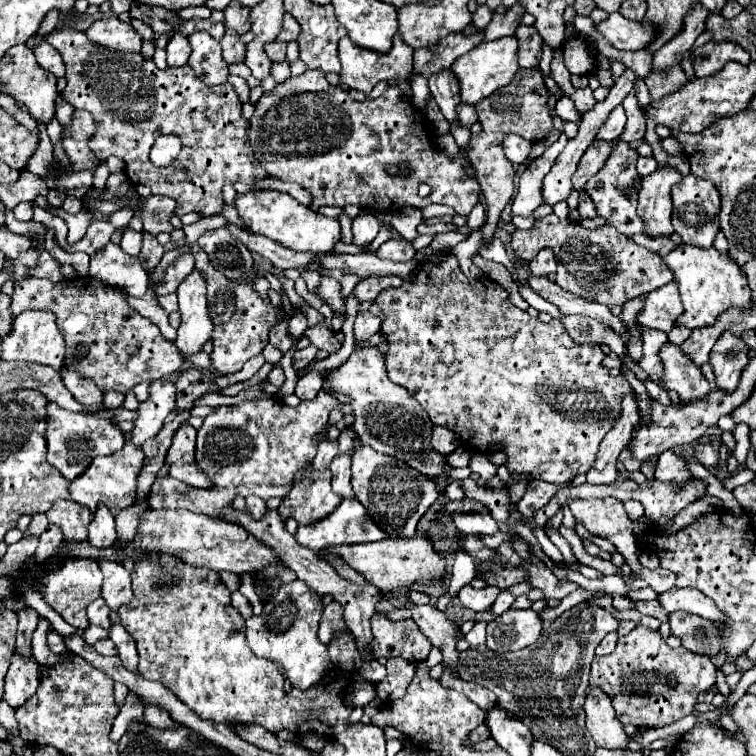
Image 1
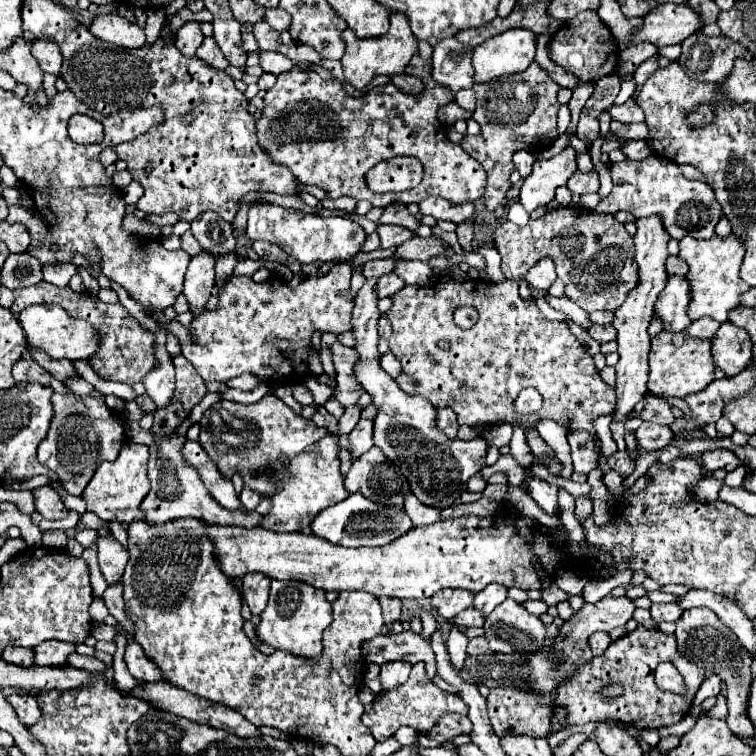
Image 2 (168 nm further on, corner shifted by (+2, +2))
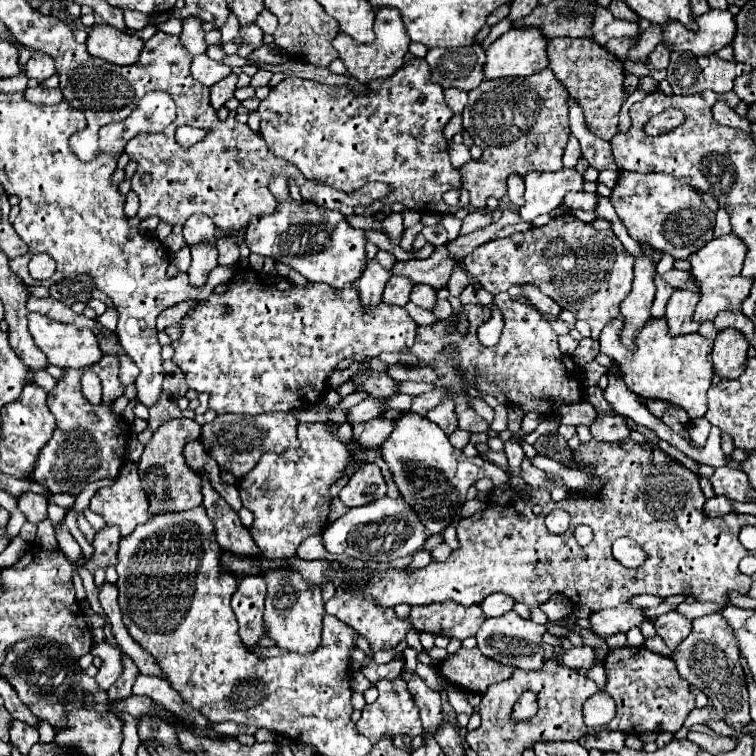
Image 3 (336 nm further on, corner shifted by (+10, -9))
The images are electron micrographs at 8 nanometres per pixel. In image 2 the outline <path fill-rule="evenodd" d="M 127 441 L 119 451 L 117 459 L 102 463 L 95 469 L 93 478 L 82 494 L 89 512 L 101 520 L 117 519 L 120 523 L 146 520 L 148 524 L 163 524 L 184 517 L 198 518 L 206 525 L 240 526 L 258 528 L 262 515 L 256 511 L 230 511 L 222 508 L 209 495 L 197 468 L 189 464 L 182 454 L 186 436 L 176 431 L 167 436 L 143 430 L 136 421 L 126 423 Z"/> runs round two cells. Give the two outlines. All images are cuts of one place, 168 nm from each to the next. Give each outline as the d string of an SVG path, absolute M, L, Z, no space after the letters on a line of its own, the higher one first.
M128 420L126 435L128 441L144 444L150 451L148 460L150 492L140 504L146 523L163 524L170 520L192 517L203 520L206 525L240 526L240 528L249 529L260 527L262 515L258 512L225 510L216 500L213 500L203 485L197 468L183 457L182 448L185 445L186 436L181 436L176 431L167 436L158 436L154 432L143 430L138 422Z
M126 441L119 451L117 459L111 463L102 463L95 469L93 478L88 482L82 494L83 500L89 512L99 516L101 520L117 519L120 523L144 520L144 513L140 504L150 492L150 480L148 477L148 460L150 451L144 444Z

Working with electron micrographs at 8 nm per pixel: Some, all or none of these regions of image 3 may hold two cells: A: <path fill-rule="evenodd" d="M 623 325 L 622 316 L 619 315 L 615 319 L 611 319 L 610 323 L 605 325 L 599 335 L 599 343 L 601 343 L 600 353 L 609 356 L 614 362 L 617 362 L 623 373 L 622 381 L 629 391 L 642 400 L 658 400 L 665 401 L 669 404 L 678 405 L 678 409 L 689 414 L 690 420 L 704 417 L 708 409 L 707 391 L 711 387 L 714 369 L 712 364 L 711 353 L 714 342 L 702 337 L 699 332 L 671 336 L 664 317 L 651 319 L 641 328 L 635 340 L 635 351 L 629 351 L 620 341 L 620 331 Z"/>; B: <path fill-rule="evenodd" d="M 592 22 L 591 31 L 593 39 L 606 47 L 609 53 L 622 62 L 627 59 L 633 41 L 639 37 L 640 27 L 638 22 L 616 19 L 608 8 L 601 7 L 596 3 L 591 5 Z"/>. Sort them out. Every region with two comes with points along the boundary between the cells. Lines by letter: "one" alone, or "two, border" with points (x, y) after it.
A: one
B: two, border (633, 40), (626, 35), (614, 36), (603, 45)

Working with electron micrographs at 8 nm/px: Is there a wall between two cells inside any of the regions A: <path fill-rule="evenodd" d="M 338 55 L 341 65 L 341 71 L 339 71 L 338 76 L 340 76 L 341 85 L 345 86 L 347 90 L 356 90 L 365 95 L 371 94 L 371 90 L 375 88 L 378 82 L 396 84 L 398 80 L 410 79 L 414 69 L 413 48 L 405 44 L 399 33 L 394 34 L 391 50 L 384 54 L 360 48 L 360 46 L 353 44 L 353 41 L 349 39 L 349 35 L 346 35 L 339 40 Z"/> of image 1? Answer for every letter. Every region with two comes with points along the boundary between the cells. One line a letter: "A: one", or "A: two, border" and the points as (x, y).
A: one

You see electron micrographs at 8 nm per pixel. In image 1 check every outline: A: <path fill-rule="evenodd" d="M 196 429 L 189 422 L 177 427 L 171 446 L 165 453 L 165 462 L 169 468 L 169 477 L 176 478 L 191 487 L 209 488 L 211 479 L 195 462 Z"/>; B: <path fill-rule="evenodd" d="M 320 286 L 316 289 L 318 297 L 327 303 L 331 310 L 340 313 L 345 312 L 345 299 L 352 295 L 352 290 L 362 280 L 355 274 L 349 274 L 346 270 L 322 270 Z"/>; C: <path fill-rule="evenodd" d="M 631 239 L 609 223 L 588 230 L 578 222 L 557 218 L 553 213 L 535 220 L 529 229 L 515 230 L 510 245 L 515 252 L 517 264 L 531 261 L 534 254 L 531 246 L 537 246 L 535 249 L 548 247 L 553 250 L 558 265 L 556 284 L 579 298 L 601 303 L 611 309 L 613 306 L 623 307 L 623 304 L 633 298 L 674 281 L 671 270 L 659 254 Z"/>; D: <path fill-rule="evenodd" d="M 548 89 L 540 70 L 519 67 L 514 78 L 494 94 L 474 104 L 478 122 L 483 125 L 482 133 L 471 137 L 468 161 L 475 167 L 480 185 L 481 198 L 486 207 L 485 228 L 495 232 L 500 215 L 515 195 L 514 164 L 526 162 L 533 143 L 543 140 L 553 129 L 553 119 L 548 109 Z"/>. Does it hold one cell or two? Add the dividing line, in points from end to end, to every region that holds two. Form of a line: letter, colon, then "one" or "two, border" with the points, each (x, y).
A: one
B: two, border (322, 277), (332, 277), (340, 286), (344, 299)
C: one
D: two, border (534, 141), (513, 132), (505, 136), (501, 147), (512, 165)

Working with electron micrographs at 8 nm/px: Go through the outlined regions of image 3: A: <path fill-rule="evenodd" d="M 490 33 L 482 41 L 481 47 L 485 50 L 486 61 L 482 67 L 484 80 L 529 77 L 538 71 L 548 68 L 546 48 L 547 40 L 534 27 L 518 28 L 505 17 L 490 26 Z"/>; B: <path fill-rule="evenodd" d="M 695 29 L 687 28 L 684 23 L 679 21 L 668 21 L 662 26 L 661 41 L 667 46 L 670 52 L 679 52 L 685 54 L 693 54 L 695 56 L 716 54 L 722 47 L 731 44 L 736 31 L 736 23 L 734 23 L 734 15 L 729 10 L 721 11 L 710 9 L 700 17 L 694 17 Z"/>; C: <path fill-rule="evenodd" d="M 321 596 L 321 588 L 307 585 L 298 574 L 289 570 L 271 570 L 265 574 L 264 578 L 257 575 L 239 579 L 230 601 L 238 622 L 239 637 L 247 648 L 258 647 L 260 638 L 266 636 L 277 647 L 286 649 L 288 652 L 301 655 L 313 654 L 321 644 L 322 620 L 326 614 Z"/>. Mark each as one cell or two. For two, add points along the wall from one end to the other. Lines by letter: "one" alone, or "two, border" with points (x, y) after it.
A: two, border (512, 27), (501, 34), (485, 50)
B: one
C: two, border (264, 577), (266, 594), (263, 602), (262, 620), (265, 635)

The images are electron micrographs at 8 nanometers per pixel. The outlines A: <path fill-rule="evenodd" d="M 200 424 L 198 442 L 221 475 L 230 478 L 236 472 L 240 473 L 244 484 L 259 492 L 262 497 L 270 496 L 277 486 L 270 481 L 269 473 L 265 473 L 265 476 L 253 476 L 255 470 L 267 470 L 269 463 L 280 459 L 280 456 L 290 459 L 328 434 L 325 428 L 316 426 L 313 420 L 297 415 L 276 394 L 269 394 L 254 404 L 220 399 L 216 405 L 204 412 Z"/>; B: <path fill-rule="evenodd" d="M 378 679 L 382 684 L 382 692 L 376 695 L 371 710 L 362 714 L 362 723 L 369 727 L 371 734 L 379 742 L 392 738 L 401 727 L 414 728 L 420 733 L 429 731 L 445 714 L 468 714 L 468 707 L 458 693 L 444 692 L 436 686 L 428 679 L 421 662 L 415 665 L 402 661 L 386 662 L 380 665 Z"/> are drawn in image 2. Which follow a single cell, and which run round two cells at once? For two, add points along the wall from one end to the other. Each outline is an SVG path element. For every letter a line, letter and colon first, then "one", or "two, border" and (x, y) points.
A: one
B: two, border (412, 665), (405, 681), (391, 689), (382, 691)

